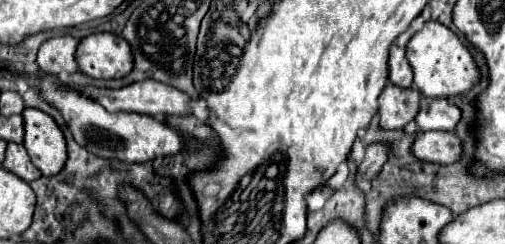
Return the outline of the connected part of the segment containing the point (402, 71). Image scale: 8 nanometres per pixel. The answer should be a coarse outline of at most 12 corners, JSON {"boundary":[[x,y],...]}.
{"boundary":[[401,33],[389,55],[389,81],[413,85],[413,71],[405,55],[411,33]]}

